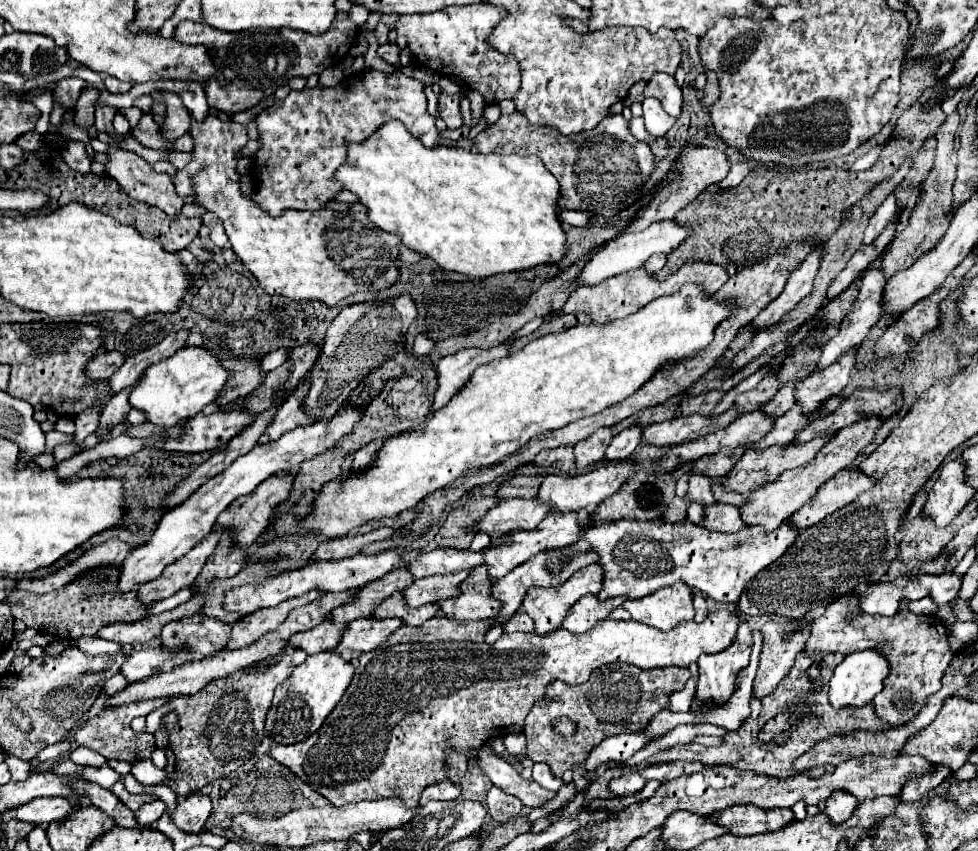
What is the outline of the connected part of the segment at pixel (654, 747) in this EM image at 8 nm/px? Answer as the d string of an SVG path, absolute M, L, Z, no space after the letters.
M698 724L698 726L676 726L674 730L670 730L668 734L652 740L648 746L644 746L640 752L636 752L628 762L622 762L622 766L636 766L644 760L648 760L650 756L662 752L662 750L668 750L676 744L686 744L686 742L692 742L692 738L696 734L712 734L712 736L722 736L724 734L724 728L720 726L714 726L714 724Z

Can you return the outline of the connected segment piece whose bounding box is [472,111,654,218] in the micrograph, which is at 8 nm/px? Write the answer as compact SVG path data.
M519 111L500 116L496 124L484 128L472 142L482 154L502 150L500 154L516 152L524 156L540 156L548 172L552 172L560 182L562 208L584 210L606 218L626 208L654 170L650 148L630 134L628 122L622 114L606 116L594 130L570 136L572 148L560 148L560 134L554 128L534 126Z

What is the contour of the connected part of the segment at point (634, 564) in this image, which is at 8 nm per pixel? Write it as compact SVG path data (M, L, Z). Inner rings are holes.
M616 520L606 526L592 526L584 536L572 544L564 554L552 552L548 566L558 572L560 562L574 552L594 550L600 554L600 564L604 568L604 588L598 594L600 600L614 596L626 596L630 600L650 596L652 592L666 588L678 580L686 582L690 588L718 602L738 602L744 586L758 572L768 568L774 560L786 554L786 548L798 538L798 528L788 520L782 522L774 532L766 532L758 526L748 526L734 534L706 532L706 528L692 522L640 522L640 520Z

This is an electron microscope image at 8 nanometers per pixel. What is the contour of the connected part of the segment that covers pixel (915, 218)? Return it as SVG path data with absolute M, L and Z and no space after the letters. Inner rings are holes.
M954 112L952 116L947 116L935 134L937 146L936 156L934 156L934 166L932 166L928 178L920 184L920 198L918 200L922 200L922 212L912 212L910 214L908 226L894 236L890 248L882 254L882 266L884 266L886 276L894 276L898 270L904 270L904 268L912 266L914 260L920 254L924 254L924 252L928 252L930 248L936 246L936 242L942 238L942 234L948 228L948 220L944 216L950 210L950 204L952 204L952 186L954 186L954 180L956 180L956 162L954 162L953 155L955 155L955 152L960 147L960 140L957 136L959 124L959 113Z

